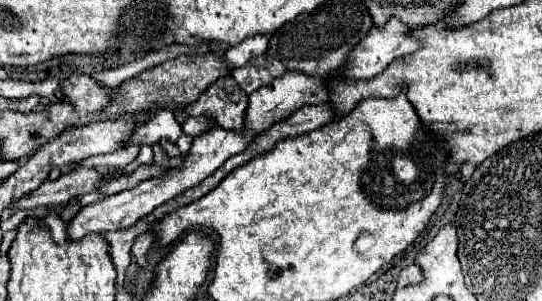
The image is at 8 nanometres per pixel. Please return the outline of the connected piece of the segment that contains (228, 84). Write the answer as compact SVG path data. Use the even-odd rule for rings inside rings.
M223 76L211 84L197 102L191 104L189 114L207 114L231 132L245 132L245 112L249 106L247 94L235 84L233 76Z

